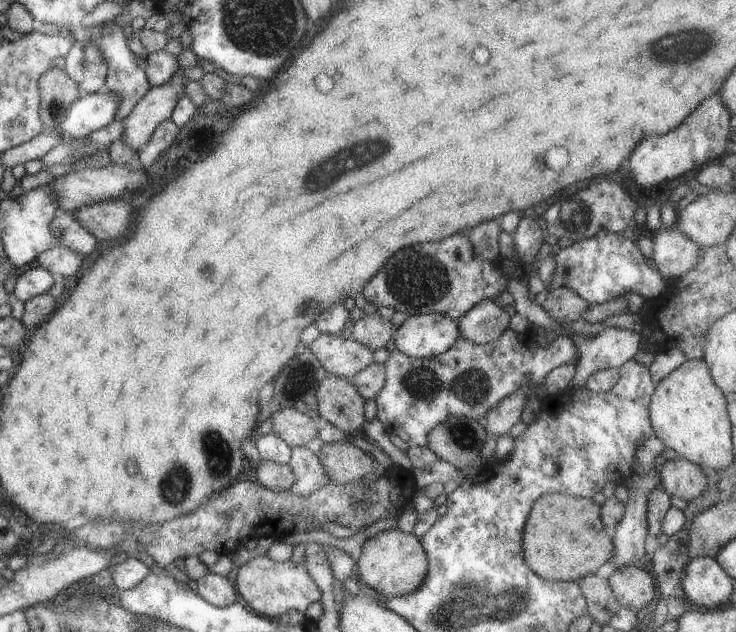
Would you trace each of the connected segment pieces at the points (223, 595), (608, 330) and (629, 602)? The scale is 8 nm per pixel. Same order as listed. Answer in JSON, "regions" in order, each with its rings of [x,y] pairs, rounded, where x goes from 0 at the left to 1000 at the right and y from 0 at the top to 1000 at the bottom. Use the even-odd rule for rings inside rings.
{"regions":[[[[283,905],[266,919],[269,940],[295,960],[306,960],[321,954],[322,940],[310,913]]],[[[823,517],[807,533],[776,528],[785,552],[785,573],[774,611],[776,617],[795,614],[796,600],[818,584],[841,584],[860,568],[870,552],[871,528],[859,521]]],[[[861,892],[838,899],[826,918],[844,962],[871,968],[891,943],[883,908]]]]}

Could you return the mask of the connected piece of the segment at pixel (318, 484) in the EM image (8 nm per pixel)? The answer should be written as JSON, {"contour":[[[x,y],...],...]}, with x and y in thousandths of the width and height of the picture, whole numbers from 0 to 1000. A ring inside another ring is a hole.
{"contour":[[[416,706],[395,707],[395,723],[390,736],[401,753],[397,769],[393,772],[399,785],[416,788],[448,763],[433,722]]]}

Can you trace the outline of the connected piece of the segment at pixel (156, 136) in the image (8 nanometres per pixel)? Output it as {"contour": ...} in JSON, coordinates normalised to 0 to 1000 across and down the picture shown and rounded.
{"contour":[[[234,188],[224,190],[212,201],[201,225],[189,237],[190,259],[196,267],[209,261],[228,236],[235,234],[243,209],[245,201]]]}

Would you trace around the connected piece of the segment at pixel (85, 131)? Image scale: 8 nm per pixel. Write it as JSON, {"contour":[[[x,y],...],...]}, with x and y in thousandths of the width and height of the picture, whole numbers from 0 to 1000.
{"contour":[[[125,147],[124,150],[114,150],[103,161],[99,161],[88,177],[84,193],[72,204],[83,212],[86,222],[96,223],[101,220],[113,220],[124,209],[143,201],[152,193],[158,184],[158,176],[163,168],[164,155],[155,147]]]}

